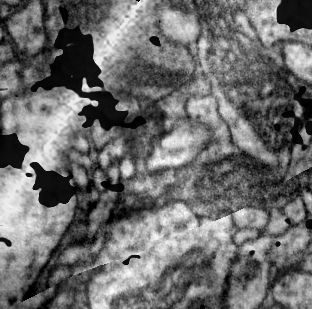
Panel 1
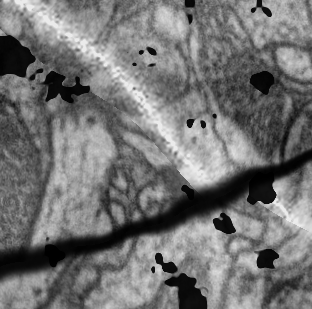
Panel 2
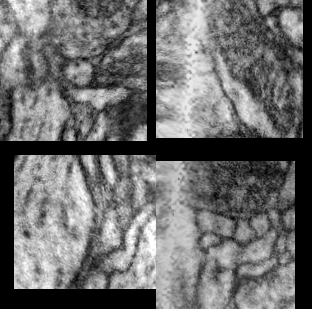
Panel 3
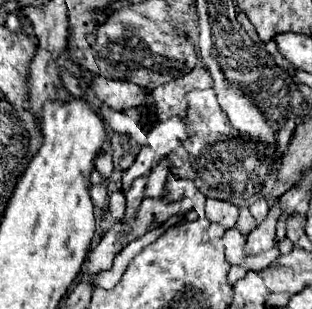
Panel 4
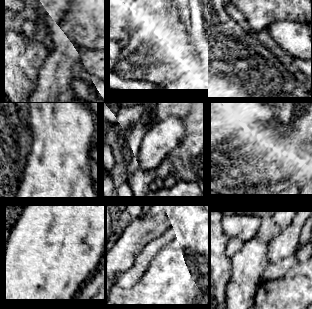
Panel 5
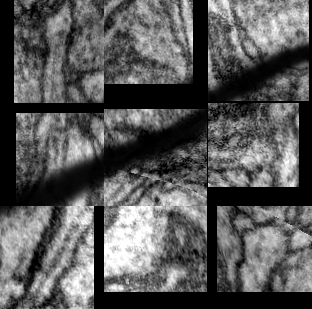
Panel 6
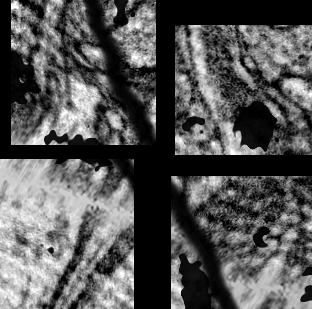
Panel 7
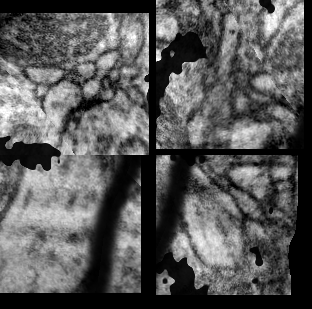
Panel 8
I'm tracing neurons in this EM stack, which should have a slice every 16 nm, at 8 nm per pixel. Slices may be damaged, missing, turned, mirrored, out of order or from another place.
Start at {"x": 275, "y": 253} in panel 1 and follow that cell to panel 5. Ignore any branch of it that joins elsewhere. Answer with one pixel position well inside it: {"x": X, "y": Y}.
{"x": 285, "y": 245}

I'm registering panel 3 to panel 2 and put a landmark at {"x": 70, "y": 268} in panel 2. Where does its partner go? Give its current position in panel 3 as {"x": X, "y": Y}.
{"x": 79, "y": 279}

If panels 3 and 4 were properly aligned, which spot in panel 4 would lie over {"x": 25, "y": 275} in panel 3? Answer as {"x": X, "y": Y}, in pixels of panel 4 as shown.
{"x": 22, "y": 292}

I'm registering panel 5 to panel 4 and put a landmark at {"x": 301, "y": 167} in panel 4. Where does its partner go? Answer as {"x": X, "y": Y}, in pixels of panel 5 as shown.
{"x": 306, "y": 145}

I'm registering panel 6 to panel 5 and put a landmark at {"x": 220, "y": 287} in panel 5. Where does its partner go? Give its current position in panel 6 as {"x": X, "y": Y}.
{"x": 228, "y": 264}

